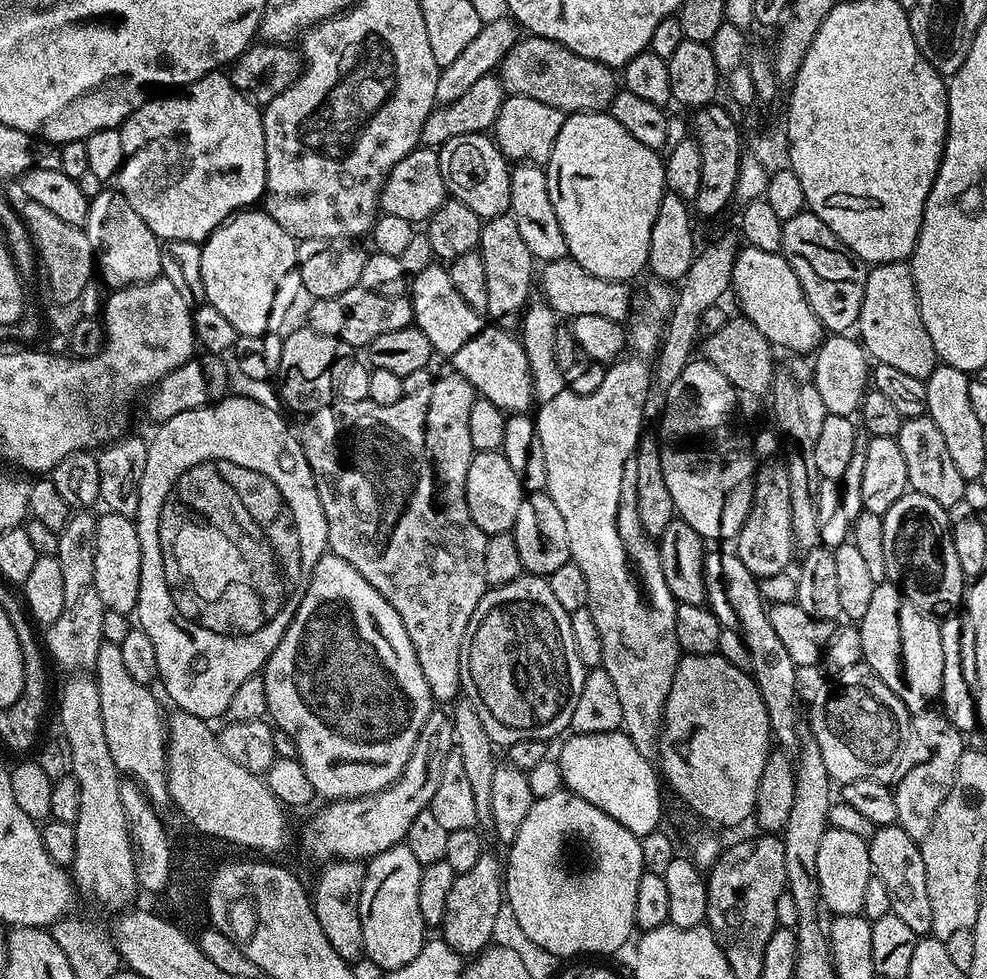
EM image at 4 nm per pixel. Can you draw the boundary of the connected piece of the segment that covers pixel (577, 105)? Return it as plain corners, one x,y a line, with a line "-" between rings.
531,34
520,38
505,54
498,67
498,75
507,95
535,98
565,114
608,112
618,91
618,76
613,69
602,62
582,58
582,54
574,54
574,50
550,38

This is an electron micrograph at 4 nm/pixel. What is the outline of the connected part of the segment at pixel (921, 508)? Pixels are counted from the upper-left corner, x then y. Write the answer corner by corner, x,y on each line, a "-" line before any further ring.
908,490
882,516
882,549
887,583
895,584
918,610
937,618
961,607
966,577
954,546
949,509
938,506
926,494

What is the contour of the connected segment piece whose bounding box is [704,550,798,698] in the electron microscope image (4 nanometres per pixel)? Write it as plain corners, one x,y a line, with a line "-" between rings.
705,551
704,598
707,608
716,615
721,628
734,630
741,636
741,645
749,650
746,663
749,664
747,667
761,698
794,698
798,691
798,667
768,621
766,601
760,594
758,577
742,566
742,558
738,558
735,551

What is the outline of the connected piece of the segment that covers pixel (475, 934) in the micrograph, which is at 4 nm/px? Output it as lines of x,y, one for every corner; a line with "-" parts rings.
486,850
479,856
477,865
459,873
446,898
446,914
442,925
442,939
460,956
475,957
493,943
494,921
500,904
506,900
506,884
502,879
503,861

